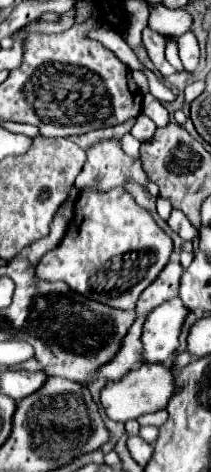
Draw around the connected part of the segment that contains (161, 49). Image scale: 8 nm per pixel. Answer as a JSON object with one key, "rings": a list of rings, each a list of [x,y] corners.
{"rings":[[[149,26],[143,30],[142,42],[149,52],[149,58],[151,62],[155,64],[155,68],[163,74],[163,76],[169,76],[169,74],[177,74],[177,70],[167,62],[165,58],[165,44],[167,44],[167,38],[161,36],[159,32],[151,30]]]}

